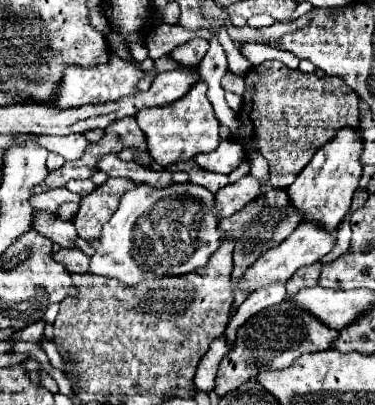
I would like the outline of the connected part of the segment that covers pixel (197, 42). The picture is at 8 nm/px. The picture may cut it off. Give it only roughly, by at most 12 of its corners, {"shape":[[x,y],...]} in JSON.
{"shape":[[191,39],[173,49],[169,57],[183,67],[197,67],[209,43]]}

